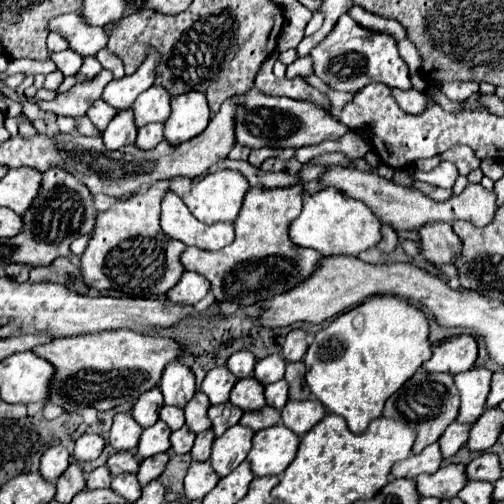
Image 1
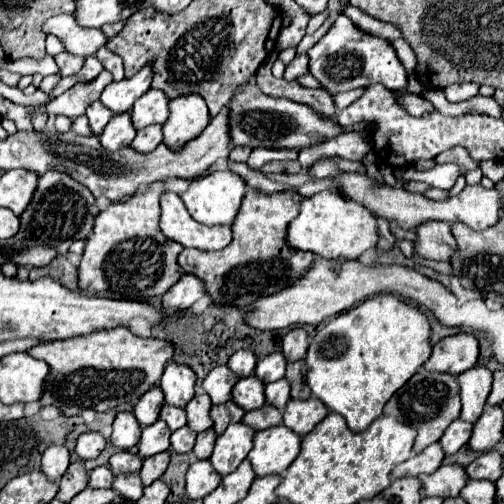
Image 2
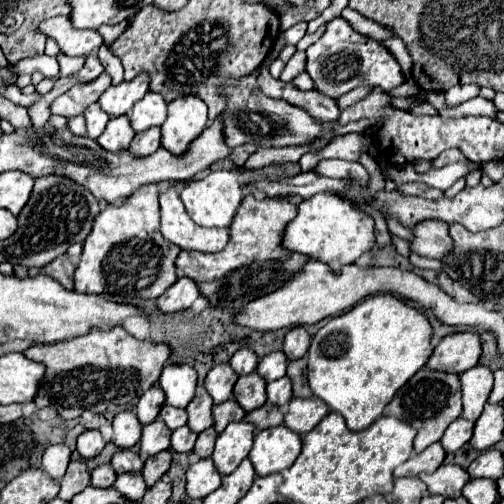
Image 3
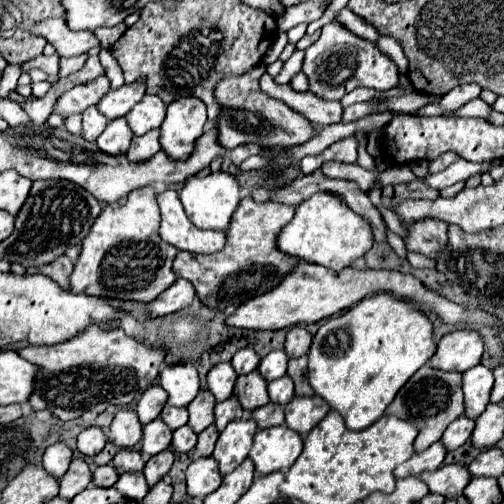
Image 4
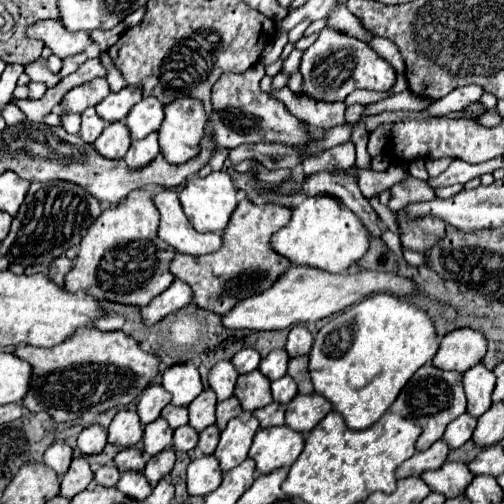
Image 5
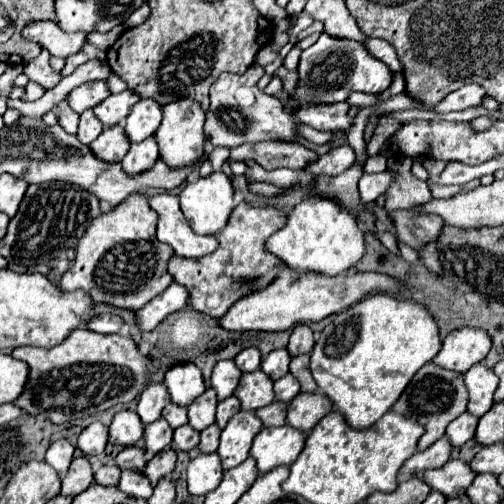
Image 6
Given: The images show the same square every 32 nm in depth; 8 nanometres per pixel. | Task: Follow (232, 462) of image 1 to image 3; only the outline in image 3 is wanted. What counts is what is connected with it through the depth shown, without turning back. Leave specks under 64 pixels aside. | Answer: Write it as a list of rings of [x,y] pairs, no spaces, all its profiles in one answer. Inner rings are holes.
[[[240,420],[240,422],[228,424],[226,430],[218,436],[212,460],[222,476],[234,472],[238,464],[248,456],[252,448],[254,432],[256,432],[254,424]]]

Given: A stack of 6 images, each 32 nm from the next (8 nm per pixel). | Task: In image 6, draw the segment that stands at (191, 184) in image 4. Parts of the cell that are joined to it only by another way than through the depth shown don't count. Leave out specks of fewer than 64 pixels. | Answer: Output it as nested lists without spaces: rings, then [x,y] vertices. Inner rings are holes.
[[[212,172],[206,178],[188,182],[180,192],[180,208],[190,228],[200,236],[218,234],[234,208],[234,188],[224,172]]]

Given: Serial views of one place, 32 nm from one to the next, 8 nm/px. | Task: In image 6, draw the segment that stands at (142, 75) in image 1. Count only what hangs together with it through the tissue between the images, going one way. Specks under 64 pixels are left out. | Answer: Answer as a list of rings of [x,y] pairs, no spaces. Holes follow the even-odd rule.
[[[124,90],[120,94],[110,94],[102,104],[98,104],[94,110],[94,116],[102,122],[104,128],[122,124],[130,112],[130,108],[140,100],[140,96],[132,90]]]

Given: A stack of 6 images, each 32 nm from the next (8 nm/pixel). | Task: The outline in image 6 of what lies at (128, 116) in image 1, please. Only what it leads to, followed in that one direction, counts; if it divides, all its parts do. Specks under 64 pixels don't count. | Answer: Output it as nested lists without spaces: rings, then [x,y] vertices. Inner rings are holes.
[[[112,126],[102,130],[102,134],[90,144],[90,150],[96,158],[104,162],[120,162],[130,148],[130,142],[122,126]]]

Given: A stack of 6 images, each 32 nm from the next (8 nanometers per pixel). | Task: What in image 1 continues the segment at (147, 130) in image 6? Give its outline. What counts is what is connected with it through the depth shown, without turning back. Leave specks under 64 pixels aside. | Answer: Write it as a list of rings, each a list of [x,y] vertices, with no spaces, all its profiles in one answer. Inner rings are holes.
[[[152,86],[138,96],[132,110],[138,128],[152,122],[164,122],[170,116],[170,94],[160,86]]]

